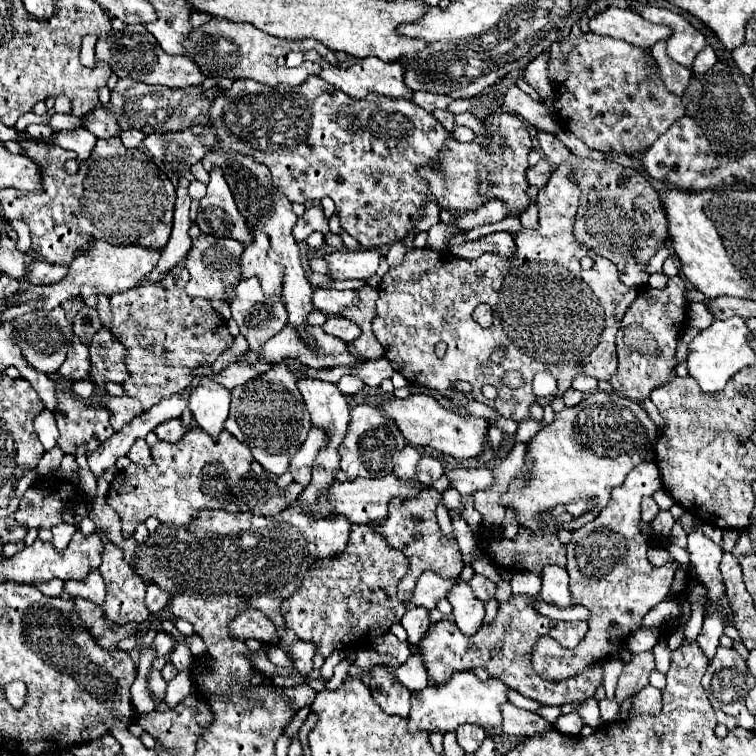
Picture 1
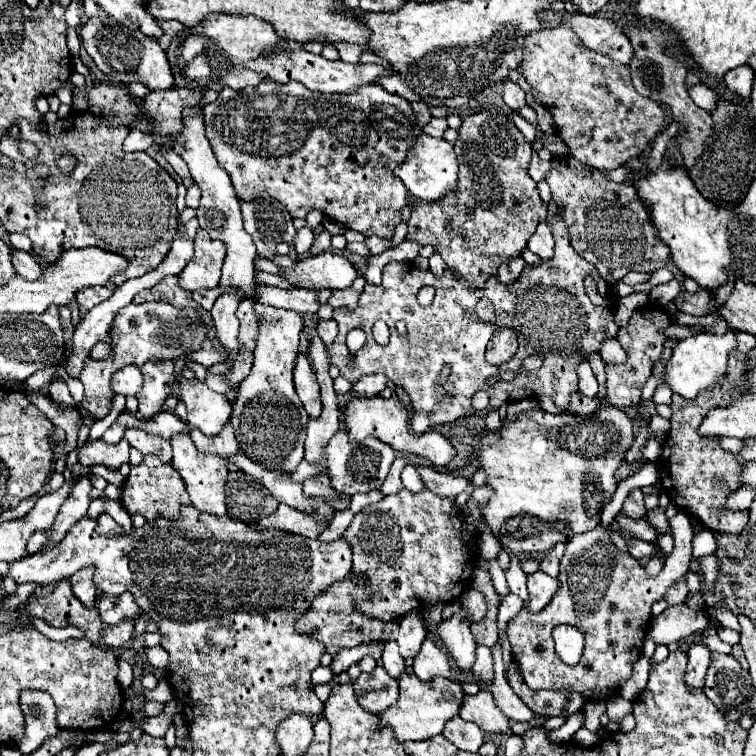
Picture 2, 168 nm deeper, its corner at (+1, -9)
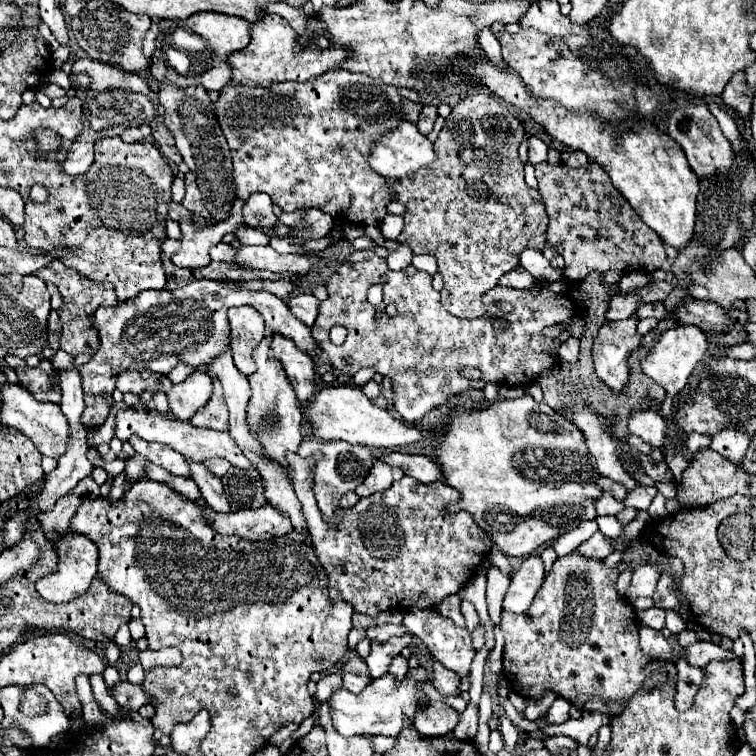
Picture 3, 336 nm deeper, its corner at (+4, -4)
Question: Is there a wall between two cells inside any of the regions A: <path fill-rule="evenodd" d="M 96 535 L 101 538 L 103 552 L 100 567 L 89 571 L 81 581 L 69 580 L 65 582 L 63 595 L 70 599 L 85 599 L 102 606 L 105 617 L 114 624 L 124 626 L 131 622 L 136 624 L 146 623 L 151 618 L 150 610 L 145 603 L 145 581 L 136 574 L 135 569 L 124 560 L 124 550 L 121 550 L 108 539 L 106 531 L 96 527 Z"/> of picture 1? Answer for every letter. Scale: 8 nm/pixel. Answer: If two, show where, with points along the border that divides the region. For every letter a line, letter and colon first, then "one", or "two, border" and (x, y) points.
A: two, border (98, 569), (104, 584), (104, 599), (101, 605)

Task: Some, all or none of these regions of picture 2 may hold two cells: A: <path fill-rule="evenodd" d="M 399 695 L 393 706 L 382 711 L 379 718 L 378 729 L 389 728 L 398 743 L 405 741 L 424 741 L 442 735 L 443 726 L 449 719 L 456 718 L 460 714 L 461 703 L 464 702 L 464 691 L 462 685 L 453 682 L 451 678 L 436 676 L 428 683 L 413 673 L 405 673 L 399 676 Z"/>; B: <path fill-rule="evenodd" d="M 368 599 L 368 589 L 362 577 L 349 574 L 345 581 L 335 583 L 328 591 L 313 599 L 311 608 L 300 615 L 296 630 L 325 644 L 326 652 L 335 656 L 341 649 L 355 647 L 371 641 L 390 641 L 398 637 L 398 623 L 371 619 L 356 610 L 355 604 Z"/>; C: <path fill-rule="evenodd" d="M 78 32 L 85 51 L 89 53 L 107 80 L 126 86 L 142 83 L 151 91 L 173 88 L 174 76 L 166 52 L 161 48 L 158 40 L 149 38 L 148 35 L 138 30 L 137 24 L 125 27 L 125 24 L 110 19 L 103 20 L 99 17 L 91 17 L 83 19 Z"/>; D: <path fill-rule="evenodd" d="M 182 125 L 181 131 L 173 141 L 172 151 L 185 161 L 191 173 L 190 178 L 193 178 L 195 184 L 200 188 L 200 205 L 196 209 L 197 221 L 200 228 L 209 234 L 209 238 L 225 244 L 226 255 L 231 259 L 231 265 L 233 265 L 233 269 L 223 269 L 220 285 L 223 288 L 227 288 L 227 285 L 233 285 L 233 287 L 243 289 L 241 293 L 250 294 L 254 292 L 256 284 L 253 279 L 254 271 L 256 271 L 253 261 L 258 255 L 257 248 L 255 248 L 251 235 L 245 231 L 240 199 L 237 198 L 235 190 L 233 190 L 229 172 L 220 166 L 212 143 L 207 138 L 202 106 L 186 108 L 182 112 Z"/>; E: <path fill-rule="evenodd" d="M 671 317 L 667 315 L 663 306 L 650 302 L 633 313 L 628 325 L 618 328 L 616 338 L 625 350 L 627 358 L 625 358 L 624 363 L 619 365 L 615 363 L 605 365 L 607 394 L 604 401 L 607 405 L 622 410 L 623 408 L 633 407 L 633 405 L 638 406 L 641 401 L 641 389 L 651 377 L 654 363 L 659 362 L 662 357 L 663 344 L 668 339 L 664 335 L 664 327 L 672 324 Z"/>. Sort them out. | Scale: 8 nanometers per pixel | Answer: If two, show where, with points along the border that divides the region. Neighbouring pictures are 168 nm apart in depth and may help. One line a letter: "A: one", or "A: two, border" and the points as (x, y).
A: one
B: one
C: one
D: one
E: one

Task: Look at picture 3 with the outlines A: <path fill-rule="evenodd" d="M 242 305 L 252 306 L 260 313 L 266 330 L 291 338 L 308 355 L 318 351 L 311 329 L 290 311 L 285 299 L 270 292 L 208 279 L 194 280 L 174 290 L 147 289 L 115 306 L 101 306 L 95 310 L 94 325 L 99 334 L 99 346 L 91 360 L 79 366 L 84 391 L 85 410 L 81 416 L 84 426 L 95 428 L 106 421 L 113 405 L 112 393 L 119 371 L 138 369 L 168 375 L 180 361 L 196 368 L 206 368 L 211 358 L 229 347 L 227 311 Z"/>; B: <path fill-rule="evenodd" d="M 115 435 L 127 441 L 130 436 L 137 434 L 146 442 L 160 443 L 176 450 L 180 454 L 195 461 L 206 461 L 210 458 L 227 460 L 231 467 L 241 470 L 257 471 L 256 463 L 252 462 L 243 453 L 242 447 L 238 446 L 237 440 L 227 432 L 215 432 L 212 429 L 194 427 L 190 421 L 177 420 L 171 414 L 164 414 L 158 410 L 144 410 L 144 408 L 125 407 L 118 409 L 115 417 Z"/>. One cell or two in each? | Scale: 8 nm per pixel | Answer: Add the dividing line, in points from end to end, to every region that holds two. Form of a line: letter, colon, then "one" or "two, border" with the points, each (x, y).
A: one
B: one

